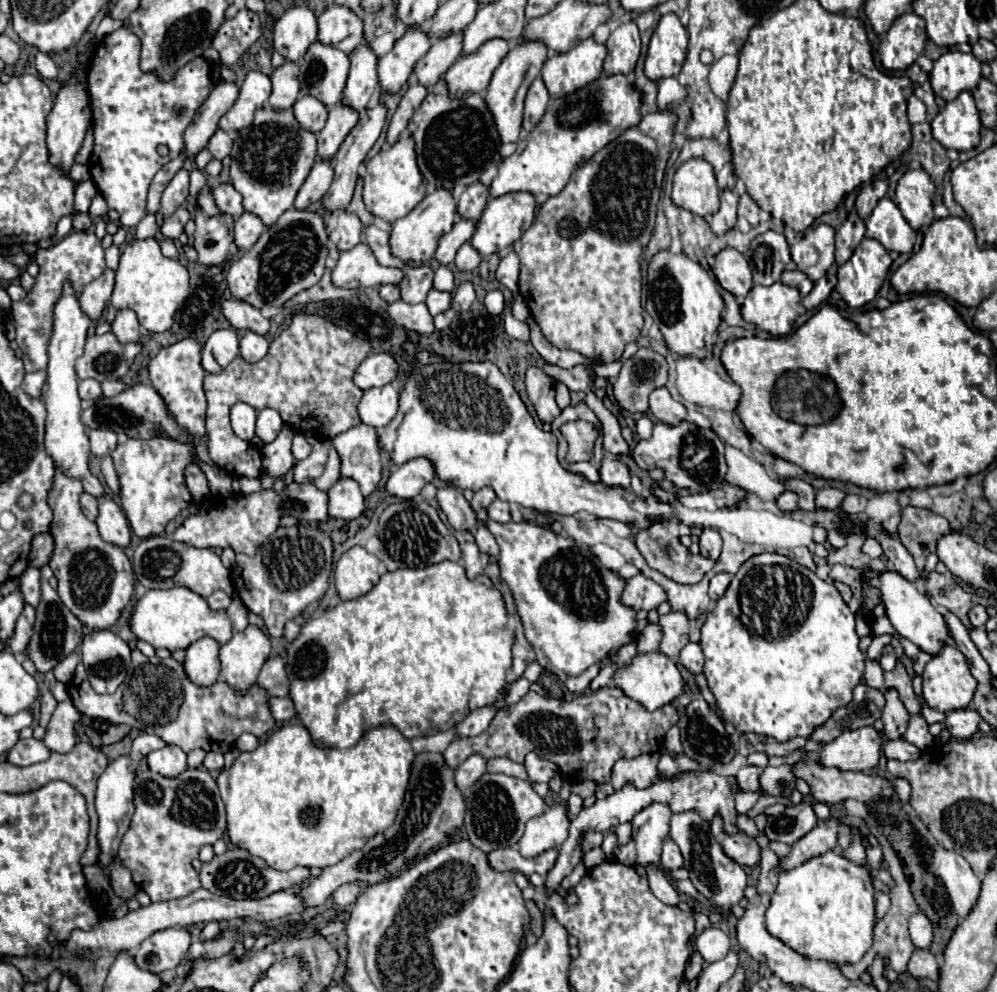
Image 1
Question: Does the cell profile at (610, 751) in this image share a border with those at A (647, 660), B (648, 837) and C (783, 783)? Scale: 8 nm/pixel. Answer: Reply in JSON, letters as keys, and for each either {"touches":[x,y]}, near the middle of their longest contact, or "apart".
{"A":{"touches":[638,701]},"B":"apart","C":"apart"}

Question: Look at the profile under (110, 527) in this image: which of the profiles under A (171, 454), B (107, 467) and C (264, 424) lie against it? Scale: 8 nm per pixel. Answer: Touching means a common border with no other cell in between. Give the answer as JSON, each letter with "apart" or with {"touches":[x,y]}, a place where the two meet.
{"A":{"touches":[126,518]},"B":{"touches":[111,494]},"C":"apart"}

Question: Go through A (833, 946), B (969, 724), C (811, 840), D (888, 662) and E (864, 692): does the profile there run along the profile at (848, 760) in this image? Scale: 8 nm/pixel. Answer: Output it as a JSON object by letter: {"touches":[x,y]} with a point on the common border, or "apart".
{"A":"apart","B":"apart","C":"apart","D":"apart","E":{"touches":[846,729]}}

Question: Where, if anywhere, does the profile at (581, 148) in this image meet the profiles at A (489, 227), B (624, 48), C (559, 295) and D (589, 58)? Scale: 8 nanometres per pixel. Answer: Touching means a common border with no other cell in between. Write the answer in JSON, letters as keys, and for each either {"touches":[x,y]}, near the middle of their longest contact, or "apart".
{"A":{"touches":[513,192]},"B":{"touches":[613,73]},"C":{"touches":[594,155]},"D":{"touches":[578,88]}}

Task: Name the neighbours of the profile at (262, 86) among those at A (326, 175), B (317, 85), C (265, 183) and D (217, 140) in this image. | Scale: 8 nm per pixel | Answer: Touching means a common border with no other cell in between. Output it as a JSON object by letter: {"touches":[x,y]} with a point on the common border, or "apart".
{"A":"apart","B":"apart","C":{"touches":[252,119]},"D":{"touches":[225,131]}}

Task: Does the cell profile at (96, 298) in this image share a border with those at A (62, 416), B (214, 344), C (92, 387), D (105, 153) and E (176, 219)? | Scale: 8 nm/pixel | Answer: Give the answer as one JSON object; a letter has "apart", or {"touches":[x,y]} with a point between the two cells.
{"A":{"touches":[84,309]},"B":"apart","C":"apart","D":"apart","E":"apart"}

